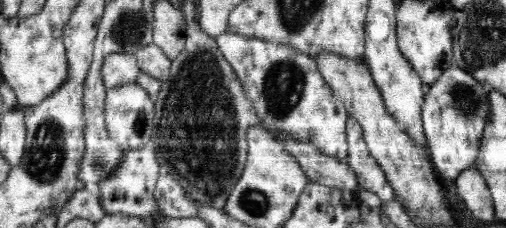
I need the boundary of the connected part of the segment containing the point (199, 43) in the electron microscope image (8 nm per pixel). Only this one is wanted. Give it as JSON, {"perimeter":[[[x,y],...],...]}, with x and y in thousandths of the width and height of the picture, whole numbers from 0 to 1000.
{"perimeter":[[[393,83],[370,101],[364,215],[338,263],[336,338],[318,360],[306,434],[304,632],[318,763],[340,768],[383,882],[443,921],[457,829],[466,816],[486,728],[490,623],[486,583],[498,548],[514,548],[502,474],[490,447],[462,298],[443,259],[425,167],[395,123]]]}

